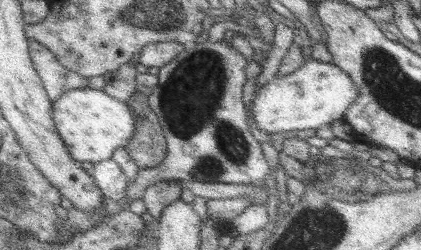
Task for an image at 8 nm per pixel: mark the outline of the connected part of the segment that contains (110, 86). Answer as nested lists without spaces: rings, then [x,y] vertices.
[[[131,61],[119,65],[117,70],[101,75],[104,80],[104,86],[101,91],[107,96],[125,103],[134,91],[139,88],[135,82],[135,74],[134,63]]]

